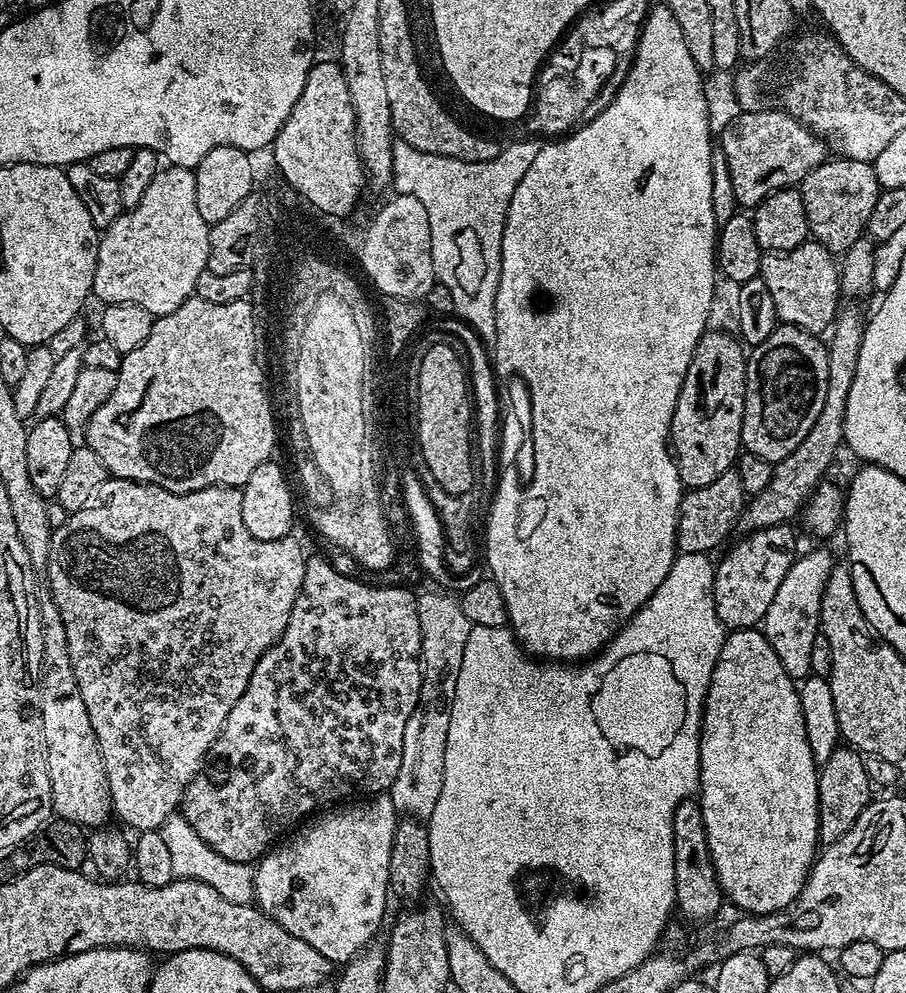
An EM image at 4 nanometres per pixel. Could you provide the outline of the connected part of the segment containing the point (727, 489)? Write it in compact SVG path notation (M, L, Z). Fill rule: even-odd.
M735 470L714 478L710 486L694 488L684 493L680 502L678 526L676 527L676 547L680 552L715 553L715 548L731 534L740 523L740 516L746 507L746 497L742 490L742 478Z

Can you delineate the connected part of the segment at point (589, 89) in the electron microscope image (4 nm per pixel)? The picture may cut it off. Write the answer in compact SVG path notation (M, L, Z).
M559 45L537 75L529 121L532 134L552 138L563 135L575 127L584 118L586 108L612 74L616 58L610 50L595 49L591 45Z

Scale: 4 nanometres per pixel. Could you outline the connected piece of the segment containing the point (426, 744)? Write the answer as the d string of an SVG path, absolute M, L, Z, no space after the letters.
M444 590L419 593L416 601L420 633L424 641L420 647L422 653L422 671L424 677L420 683L420 701L412 711L410 722L406 722L406 734L402 742L402 766L398 766L398 778L394 778L390 795L397 813L408 818L428 818L435 813L438 806L438 794L442 794L442 778L444 777L444 751L446 750L446 730L450 726L452 716L452 699L454 686L458 686L458 670L462 670L462 654L466 650L468 635L472 624L462 614L462 606L455 595Z

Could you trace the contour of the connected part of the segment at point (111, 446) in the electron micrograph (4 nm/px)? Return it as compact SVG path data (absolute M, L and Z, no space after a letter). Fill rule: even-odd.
M196 295L182 302L174 314L157 316L153 319L150 335L146 342L138 346L138 350L123 353L120 368L116 371L118 386L114 386L114 394L94 410L90 422L84 427L82 436L86 438L86 446L102 458L109 477L118 480L133 480L143 484L162 486L162 490L170 490L174 494L186 494L203 488L222 486L223 488L240 488L258 470L258 466L267 464L270 450L278 445L276 438L276 420L272 417L273 397L270 388L264 385L264 372L260 369L261 361L258 359L258 341L255 338L255 326L258 323L257 309L247 299L238 302L206 302L206 298Z

